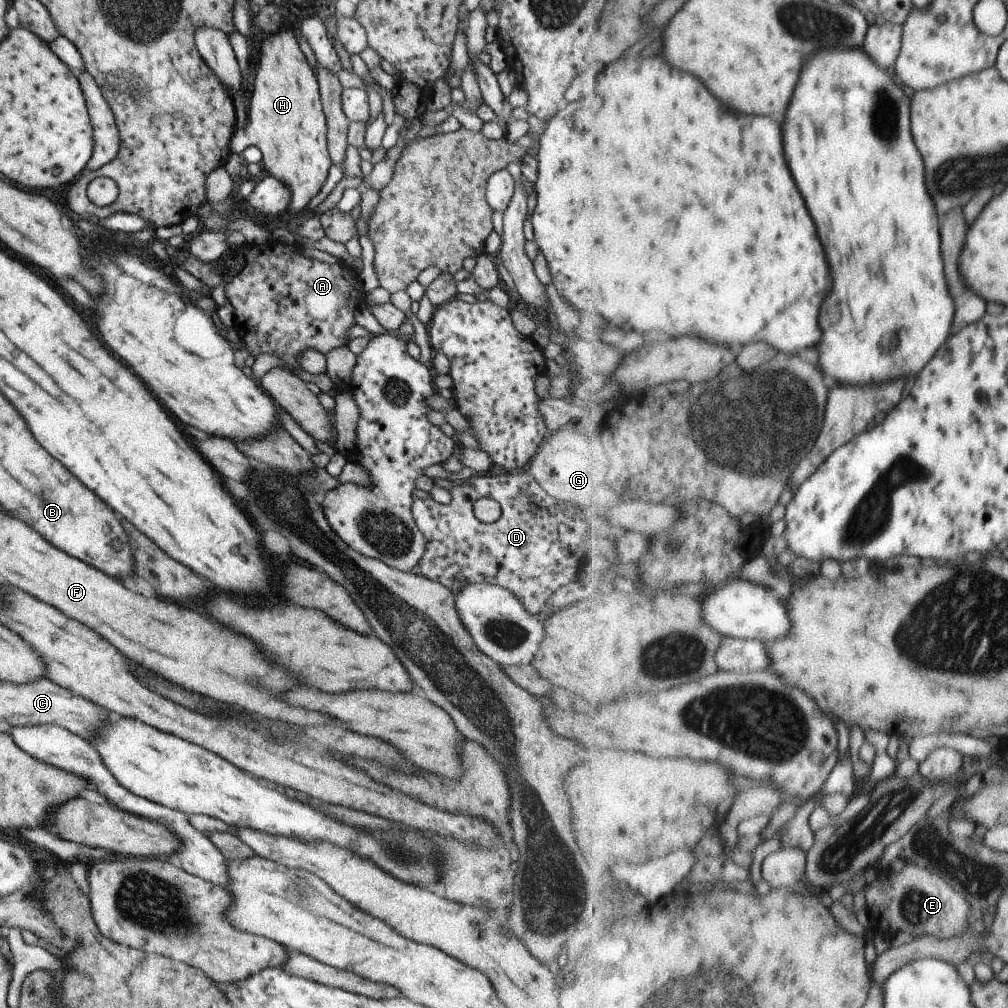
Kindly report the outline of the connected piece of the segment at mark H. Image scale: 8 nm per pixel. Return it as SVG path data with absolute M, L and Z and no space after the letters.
M281 30L271 34L263 42L260 62L254 76L254 90L247 110L248 120L242 130L235 129L230 142L234 149L249 145L260 148L264 171L280 179L291 190L291 203L287 211L296 213L306 210L310 200L320 192L333 162L327 147L327 118L323 111L319 82L298 45L298 37L294 34L292 30Z

